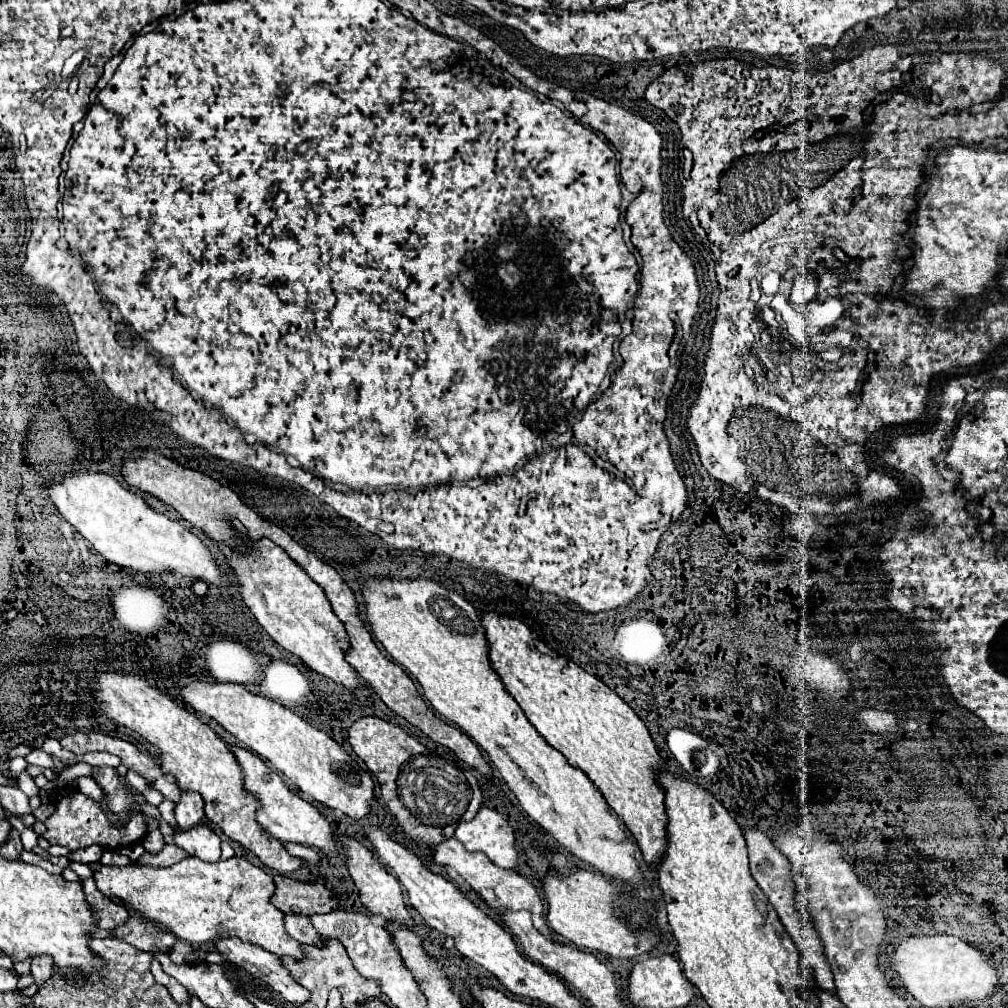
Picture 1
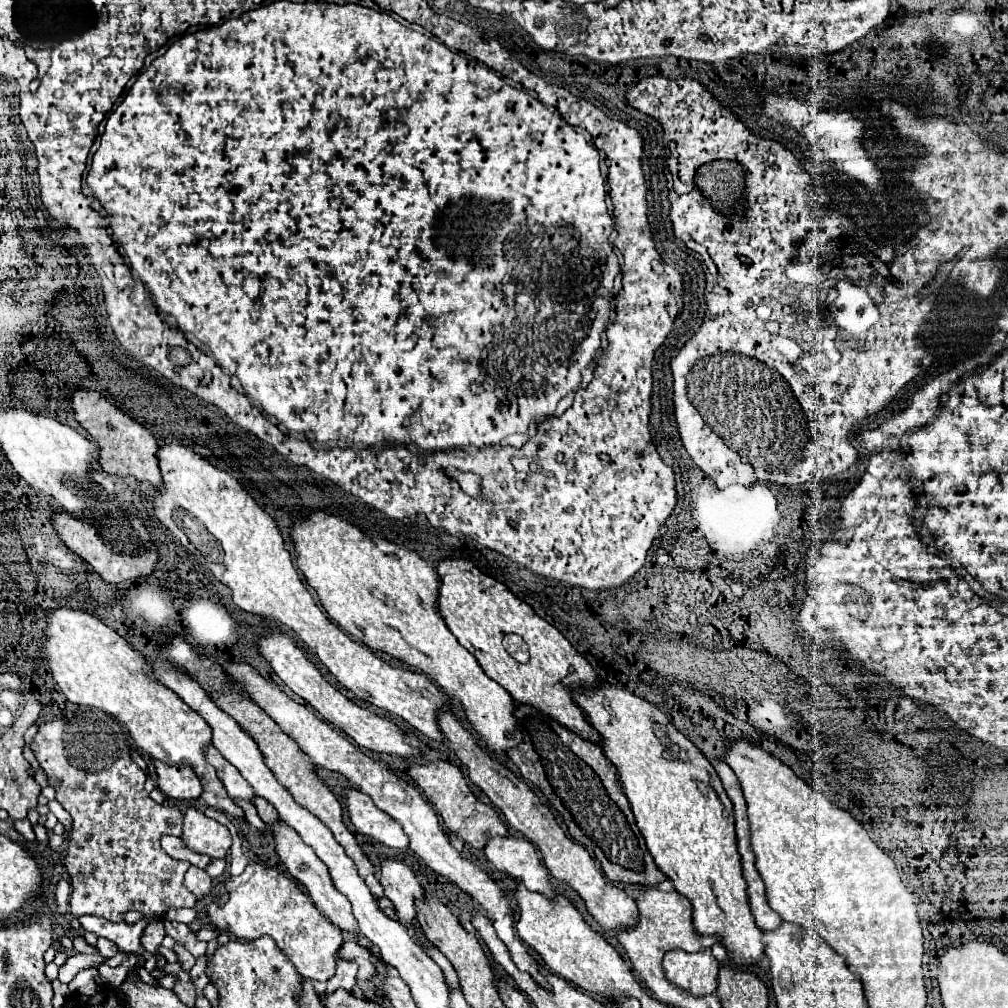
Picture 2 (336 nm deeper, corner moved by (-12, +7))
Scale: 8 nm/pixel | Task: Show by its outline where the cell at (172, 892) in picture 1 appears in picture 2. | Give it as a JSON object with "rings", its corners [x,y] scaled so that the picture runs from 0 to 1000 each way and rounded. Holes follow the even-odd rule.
{"rings":[[[246,857],[242,867],[228,869],[224,881],[228,891],[222,901],[210,893],[206,895],[206,917],[236,933],[268,929],[292,956],[294,964],[302,970],[323,974],[327,968],[331,968],[333,948],[341,935],[339,925],[310,897],[310,893],[296,881],[296,877],[292,877],[292,873],[266,859]]]}

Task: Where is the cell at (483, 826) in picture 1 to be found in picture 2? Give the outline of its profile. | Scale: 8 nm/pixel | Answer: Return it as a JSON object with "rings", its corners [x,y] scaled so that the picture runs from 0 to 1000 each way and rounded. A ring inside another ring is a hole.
{"rings":[[[492,829],[484,833],[480,845],[492,863],[520,875],[526,885],[534,885],[546,893],[552,889],[544,873],[544,863],[536,855],[532,841],[522,831]]]}

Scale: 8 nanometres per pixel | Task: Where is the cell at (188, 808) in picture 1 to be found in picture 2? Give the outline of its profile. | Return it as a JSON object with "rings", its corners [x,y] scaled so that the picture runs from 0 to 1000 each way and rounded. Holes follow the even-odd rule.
{"rings":[[[153,756],[157,784],[175,794],[194,794],[200,788],[200,778],[188,760],[169,760]]]}

